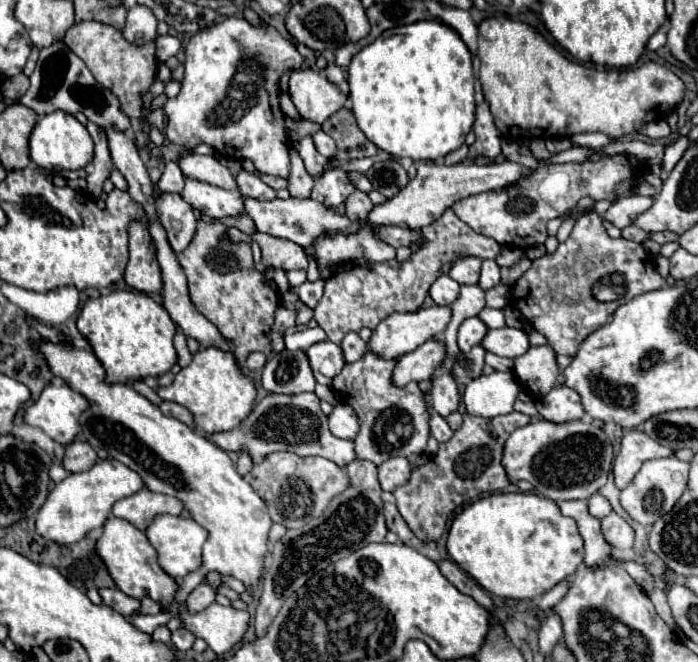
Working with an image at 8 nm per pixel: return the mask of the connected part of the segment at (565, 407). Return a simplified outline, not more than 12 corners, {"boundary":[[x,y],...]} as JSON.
{"boundary":[[566,384],[536,400],[542,418],[570,422],[584,416],[580,394]]}

